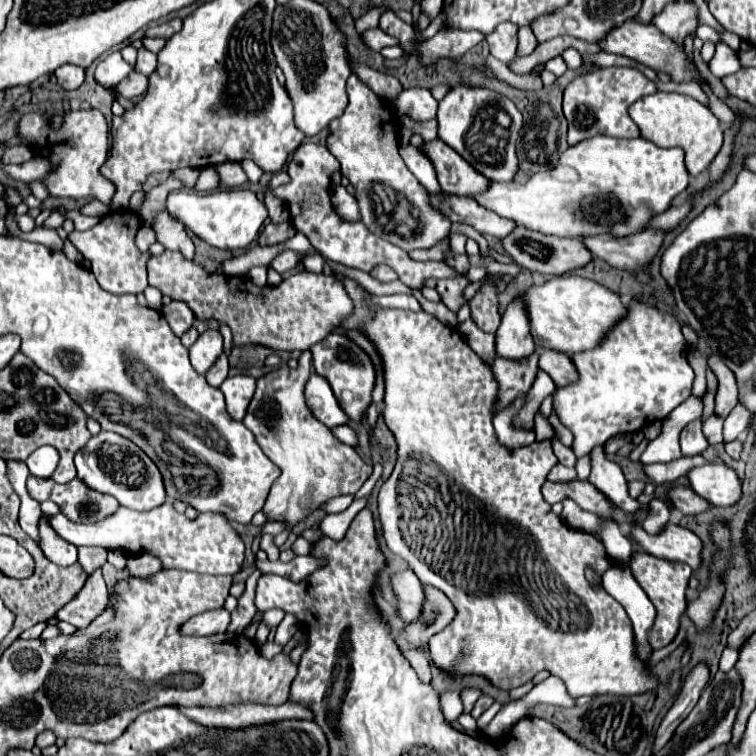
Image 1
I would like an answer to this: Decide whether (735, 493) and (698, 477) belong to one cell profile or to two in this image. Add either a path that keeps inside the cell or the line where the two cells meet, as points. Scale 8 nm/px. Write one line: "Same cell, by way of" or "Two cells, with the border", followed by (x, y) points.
Same cell, by way of (723, 488)

